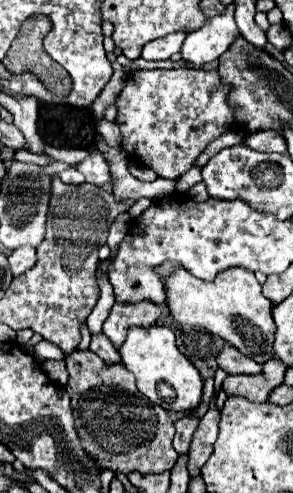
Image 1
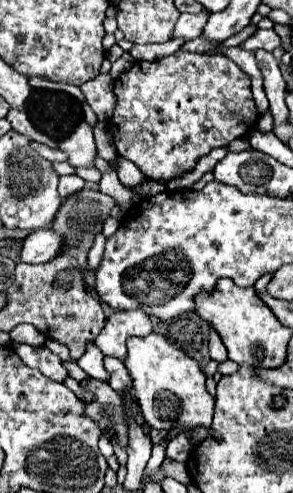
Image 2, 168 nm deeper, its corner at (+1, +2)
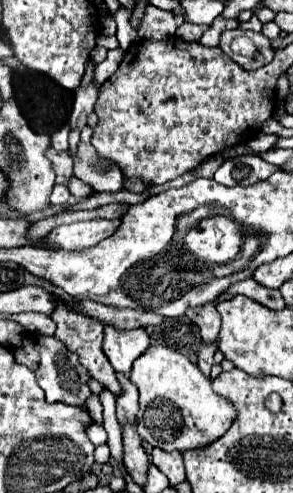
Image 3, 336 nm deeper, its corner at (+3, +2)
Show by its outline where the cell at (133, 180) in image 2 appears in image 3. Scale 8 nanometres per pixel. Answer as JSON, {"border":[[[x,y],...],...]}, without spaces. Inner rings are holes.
{"border":[[[79,142],[79,160],[75,160],[75,176],[83,180],[85,184],[93,186],[97,192],[119,192],[123,190],[123,174],[117,166],[111,166],[111,160],[101,158],[91,144],[81,144]]]}

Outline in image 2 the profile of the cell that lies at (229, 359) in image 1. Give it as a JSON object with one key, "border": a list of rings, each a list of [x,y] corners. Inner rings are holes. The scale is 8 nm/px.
{"border":[[[213,328],[209,330],[209,354],[211,354],[211,358],[217,360],[217,362],[227,360],[227,350],[225,350],[219,334],[217,334]]]}

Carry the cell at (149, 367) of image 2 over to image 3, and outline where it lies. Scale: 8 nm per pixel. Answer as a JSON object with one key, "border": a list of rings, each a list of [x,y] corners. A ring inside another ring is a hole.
{"border":[[[149,346],[149,350],[133,362],[129,378],[139,390],[137,434],[151,446],[167,452],[201,448],[223,436],[235,420],[231,402],[213,392],[211,380],[201,374],[197,364],[167,346]]]}

